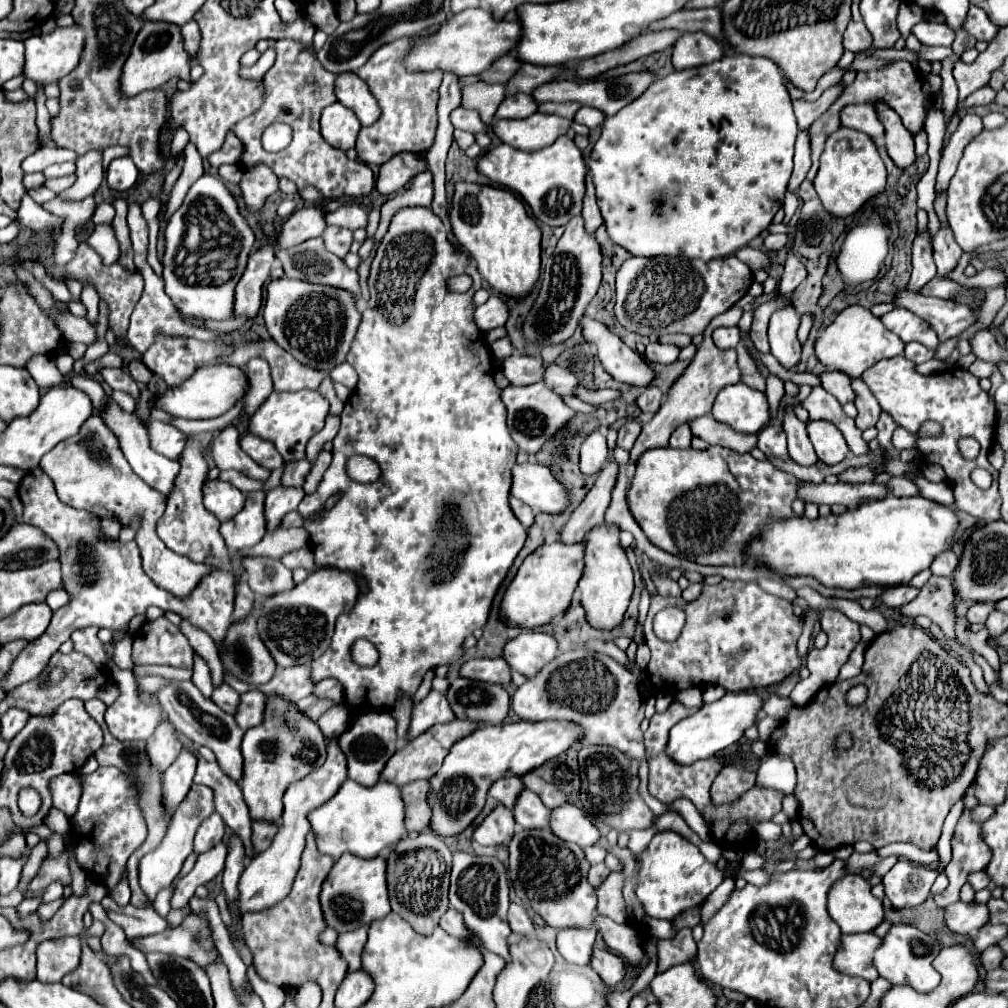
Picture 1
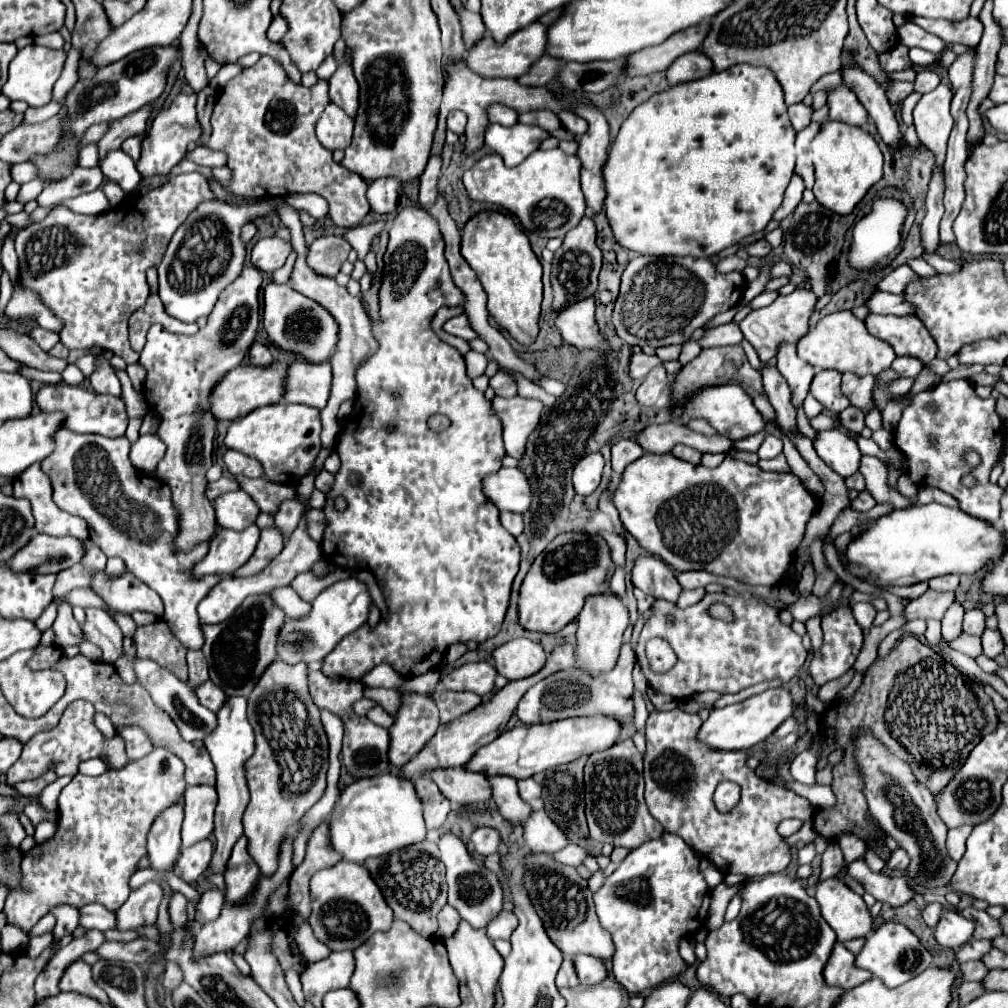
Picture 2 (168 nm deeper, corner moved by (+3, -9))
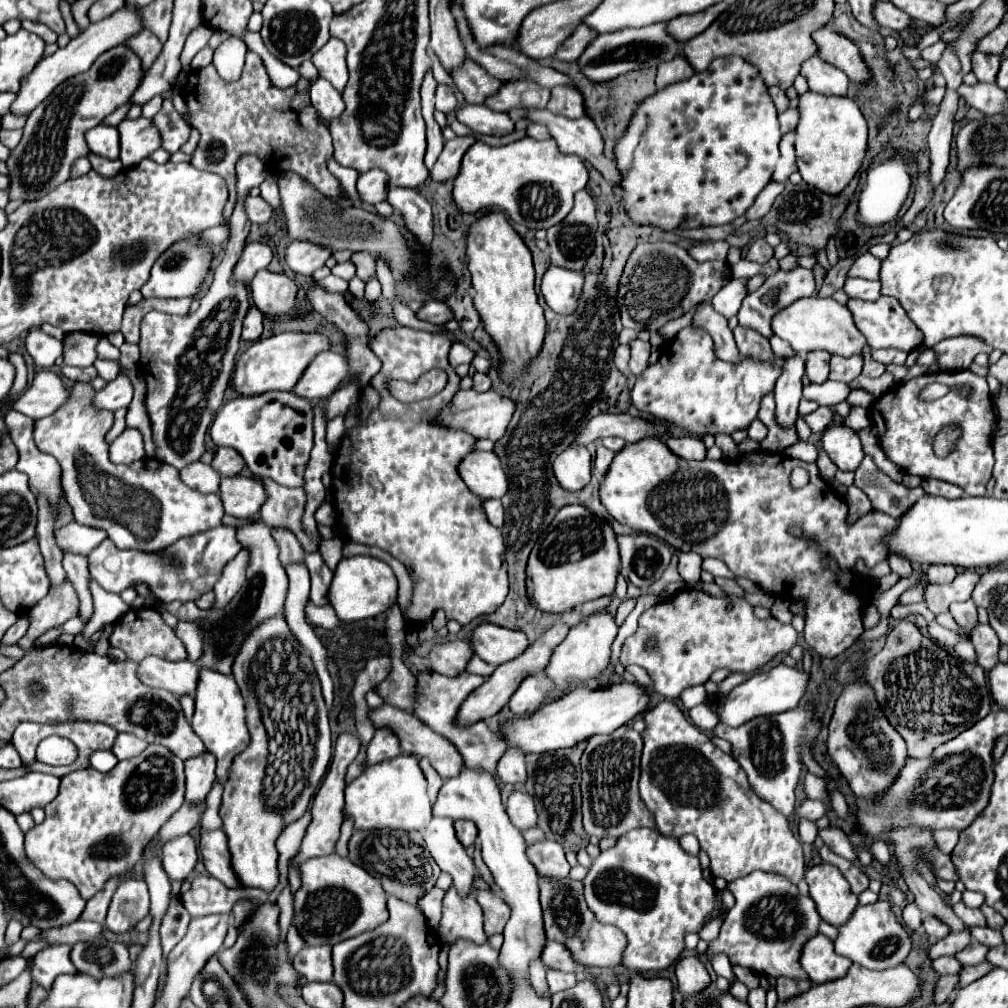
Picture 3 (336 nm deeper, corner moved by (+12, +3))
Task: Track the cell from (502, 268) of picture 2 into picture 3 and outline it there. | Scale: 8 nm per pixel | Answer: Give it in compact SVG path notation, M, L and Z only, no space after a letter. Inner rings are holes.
M488 212L470 226L466 236L466 256L472 274L474 308L502 352L502 376L512 380L538 354L546 334L544 312L534 292L532 254L502 212Z

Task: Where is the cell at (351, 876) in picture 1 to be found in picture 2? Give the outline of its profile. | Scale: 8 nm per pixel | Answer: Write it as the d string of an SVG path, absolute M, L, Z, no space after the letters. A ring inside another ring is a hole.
M341 860L331 868L315 872L311 878L311 916L309 924L329 950L355 950L371 934L387 932L393 922L393 910L385 904L381 890L373 884L367 868L363 864Z

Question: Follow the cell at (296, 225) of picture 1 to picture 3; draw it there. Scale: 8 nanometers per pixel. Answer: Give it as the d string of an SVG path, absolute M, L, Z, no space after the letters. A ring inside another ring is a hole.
M262 240L246 244L236 268L234 268L234 280L240 280L244 284L250 284L250 280L256 276L258 270L264 270L272 262L272 248L264 244Z

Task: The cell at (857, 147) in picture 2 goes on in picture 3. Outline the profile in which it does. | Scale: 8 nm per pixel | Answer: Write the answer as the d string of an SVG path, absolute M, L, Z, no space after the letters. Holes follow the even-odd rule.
M806 92L800 96L800 122L796 126L796 164L802 180L828 192L840 194L860 170L868 152L868 126L852 98Z

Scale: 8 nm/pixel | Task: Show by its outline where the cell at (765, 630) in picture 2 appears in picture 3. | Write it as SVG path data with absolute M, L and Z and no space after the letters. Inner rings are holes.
M682 590L640 616L638 630L622 646L620 662L622 666L642 666L654 680L654 690L658 694L678 698L684 688L704 684L718 668L728 668L732 674L754 672L776 654L788 654L796 642L798 632L792 624L782 624L776 618L756 618L752 606L744 598L714 598L700 590ZM728 604L732 604L732 610L726 610ZM648 638L656 638L656 650L652 652L646 650Z

